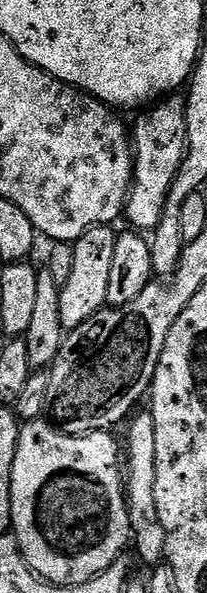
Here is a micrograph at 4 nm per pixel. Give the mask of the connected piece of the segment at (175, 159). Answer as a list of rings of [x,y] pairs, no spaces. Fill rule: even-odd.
[[[168,95],[166,98],[160,99],[154,106],[140,111],[138,113],[140,116],[135,120],[135,128],[133,124],[130,129],[135,174],[131,177],[131,191],[127,193],[125,220],[131,223],[128,225],[132,229],[138,230],[140,233],[154,232],[157,222],[161,220],[169,190],[177,178],[177,170],[187,153],[186,109],[187,102],[182,95]]]

